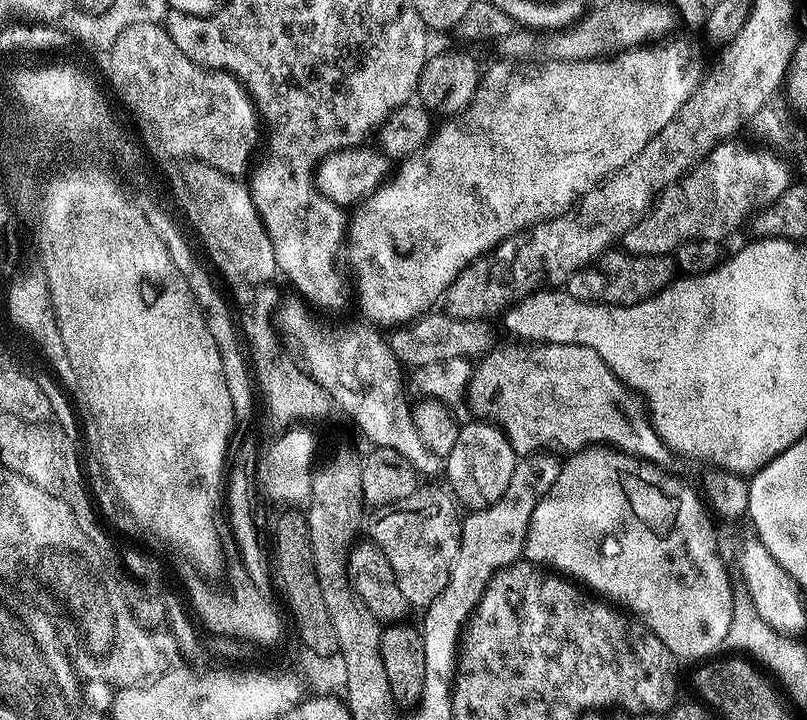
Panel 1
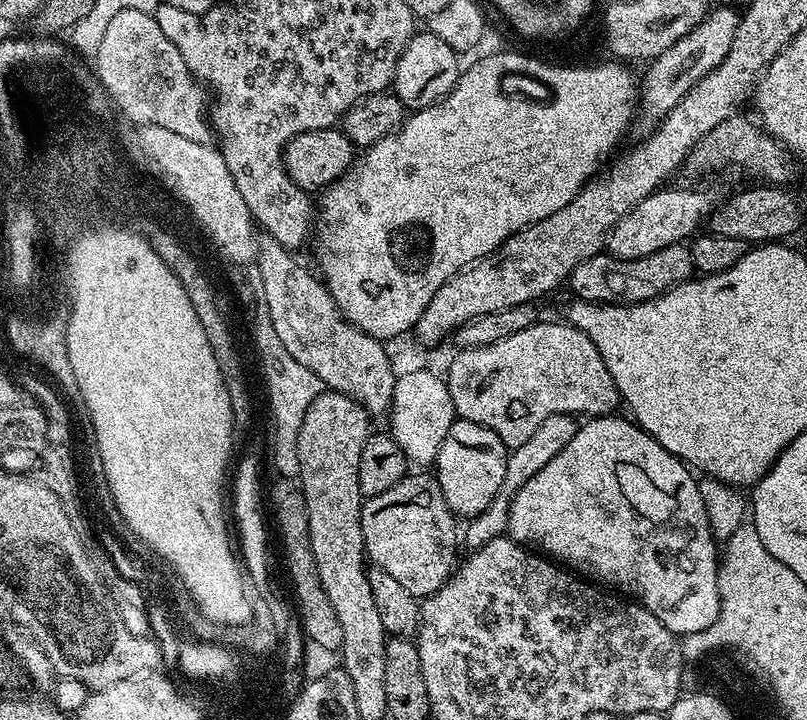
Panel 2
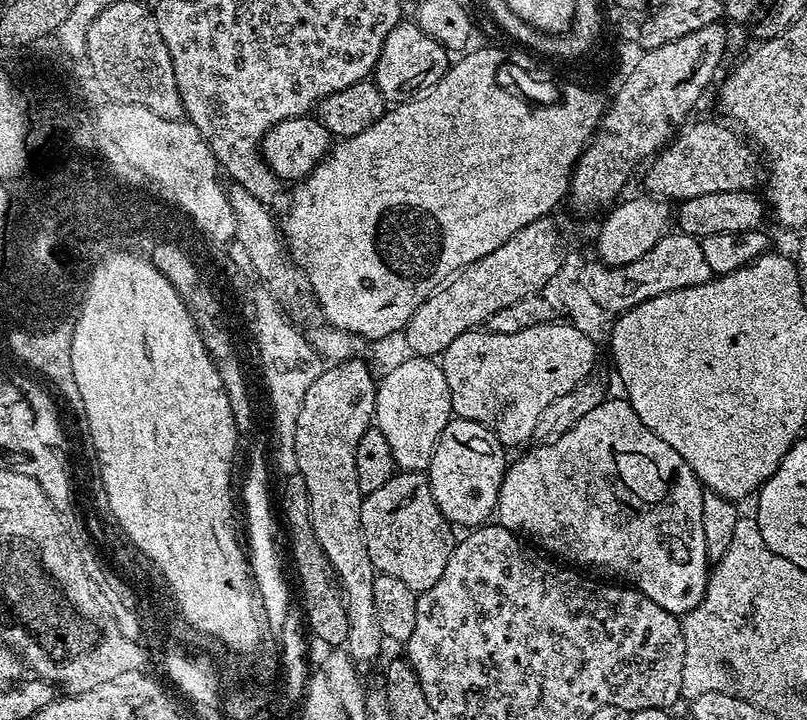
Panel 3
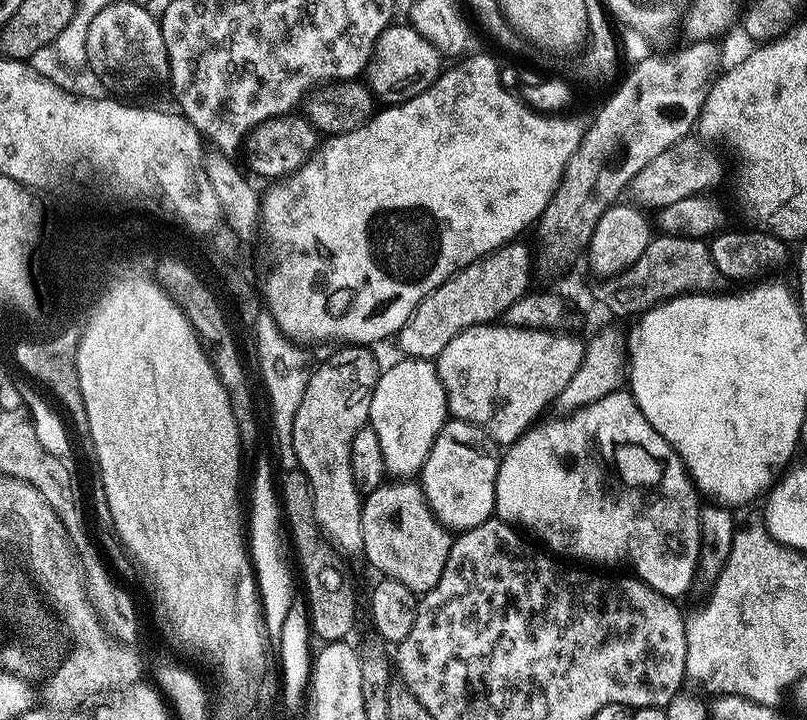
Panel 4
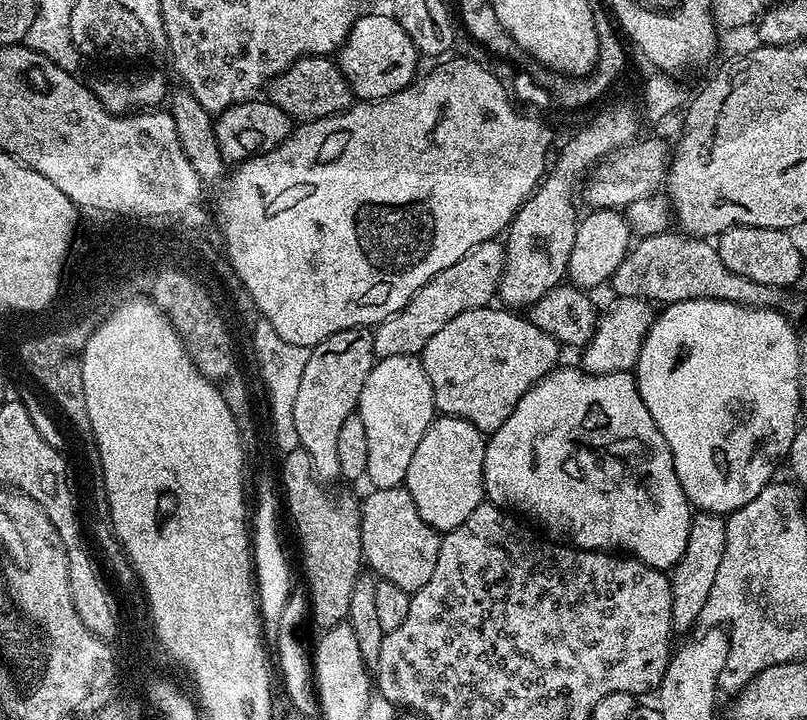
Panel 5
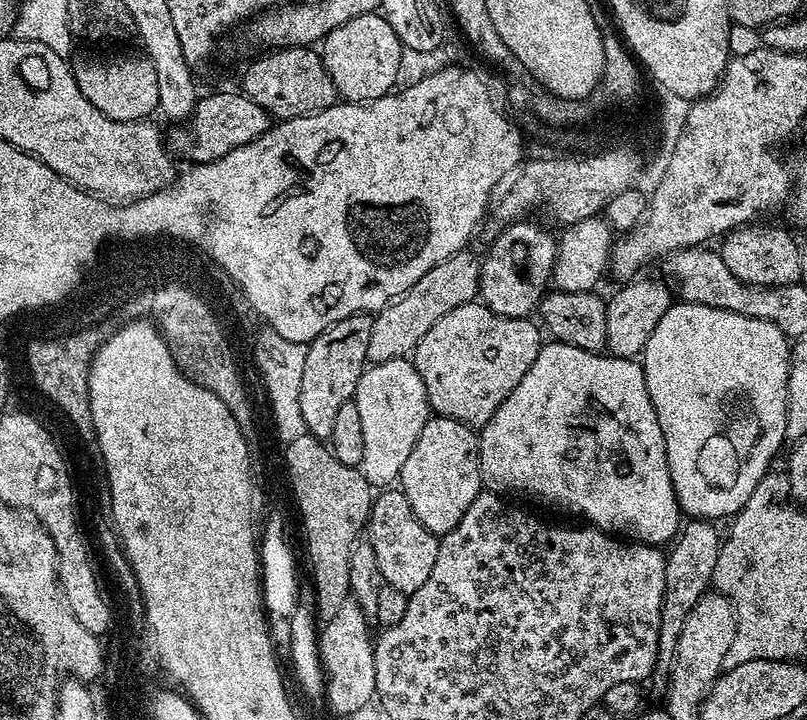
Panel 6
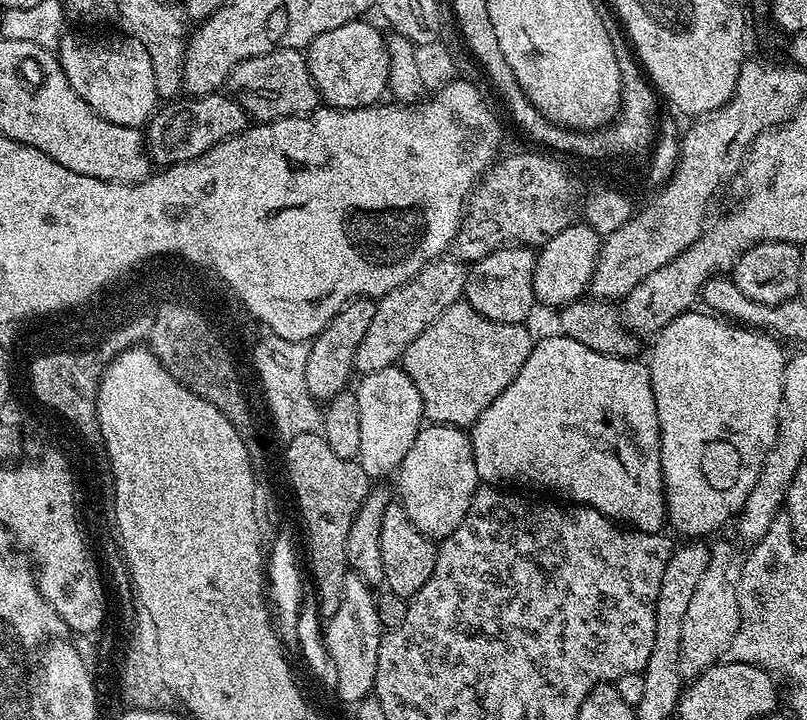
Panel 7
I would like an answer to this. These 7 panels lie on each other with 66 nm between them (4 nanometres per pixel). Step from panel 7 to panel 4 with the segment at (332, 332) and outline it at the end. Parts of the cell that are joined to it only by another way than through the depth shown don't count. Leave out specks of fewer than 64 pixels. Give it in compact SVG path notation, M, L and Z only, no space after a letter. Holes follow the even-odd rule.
M340 346L329 360L313 367L308 374L306 394L302 394L302 403L298 406L298 414L294 414L293 446L299 471L306 474L308 489L312 492L312 509L316 525L327 537L329 543L336 545L343 553L359 553L363 549L362 542L362 493L354 482L354 474L350 470L350 442L360 428L368 424L370 398L374 386L382 371L382 364L368 346Z

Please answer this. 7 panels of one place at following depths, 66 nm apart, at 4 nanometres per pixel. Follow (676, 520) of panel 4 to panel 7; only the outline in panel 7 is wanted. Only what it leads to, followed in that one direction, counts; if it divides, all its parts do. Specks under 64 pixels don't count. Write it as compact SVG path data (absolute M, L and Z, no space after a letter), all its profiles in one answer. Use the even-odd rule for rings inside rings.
M555 334L555 335L556 335L556 336L548 336L548 337L546 337L546 338L545 338L545 340L540 340L540 339L537 339L537 340L536 340L536 341L535 341L535 343L533 343L533 345L532 345L532 349L531 349L531 350L530 350L530 354L529 354L529 355L528 355L528 357L527 357L527 358L526 358L526 362L525 362L525 363L524 363L524 365L523 365L523 366L522 366L522 370L518 370L518 374L517 374L517 375L516 375L516 377L515 377L515 378L514 378L514 382L510 382L510 386L506 386L506 390L502 390L502 394L498 394L498 398L494 398L494 402L490 402L490 406L489 406L489 407L488 407L488 409L487 409L487 410L486 410L486 411L485 411L485 412L484 412L484 413L482 413L482 415L481 415L481 416L479 416L479 417L478 417L478 419L477 419L477 420L476 420L476 422L475 422L475 424L473 424L473 425L472 425L472 427L471 427L471 429L470 429L470 435L471 435L471 437L472 437L472 449L473 449L473 450L474 450L474 466L475 466L475 467L476 467L476 469L477 469L477 470L478 470L478 474L479 474L479 475L480 475L480 478L481 478L481 481L483 481L483 483L484 483L484 484L485 484L485 485L488 485L488 486L500 486L500 485L503 485L503 483L502 483L502 482L503 482L503 480L529 480L529 482L530 482L530 483L532 483L532 484L537 484L537 486L538 486L538 487L540 487L540 488L557 488L557 490L558 490L558 491L560 491L560 492L565 492L565 494L566 494L566 495L568 495L568 496L569 496L569 498L570 498L570 499L569 499L569 501L572 501L572 502L575 502L575 503L577 503L577 504L583 504L583 505L585 505L585 506L587 506L587 507L589 507L589 508L593 508L593 509L594 509L594 510L598 510L598 511L599 511L599 512L601 512L601 514L602 514L602 515L604 515L604 516L609 516L609 517L610 517L610 518L611 518L611 520L615 520L615 521L617 521L617 522L619 522L619 523L620 523L620 524L621 524L621 525L624 525L624 526L627 526L627 527L628 527L628 528L629 528L629 529L632 529L632 530L635 530L635 531L638 531L638 532L660 532L660 531L661 531L661 529L663 529L663 527L665 527L665 524L666 524L666 509L665 509L665 507L664 507L664 475L663 475L663 474L662 474L662 462L661 462L661 461L660 461L660 423L659 423L659 422L658 422L658 410L657 410L657 409L656 409L656 403L655 403L655 402L654 402L654 390L653 390L653 389L652 389L652 376L651 376L651 375L650 375L650 373L649 373L649 372L648 372L648 364L647 364L647 363L644 363L644 362L642 362L642 364L639 364L639 362L638 362L638 361L639 361L639 359L636 359L636 358L621 358L621 357L618 357L618 356L607 356L607 355L606 355L606 354L598 354L598 353L597 353L597 352L595 352L595 351L594 351L594 350L590 350L590 349L589 349L589 348L587 348L587 347L586 347L586 346L582 346L582 342L574 342L574 338L570 338L570 337L569 337L569 336L566 336L566 335L563 335L563 334Z

